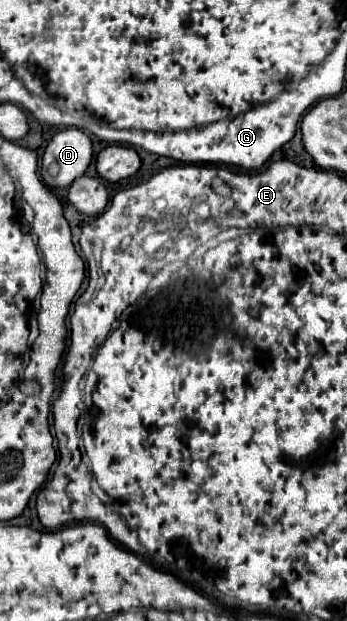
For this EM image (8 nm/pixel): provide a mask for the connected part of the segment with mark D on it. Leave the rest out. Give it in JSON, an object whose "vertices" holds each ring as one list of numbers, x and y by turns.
{"vertices":[[63,129,45,147,41,177,51,189,71,187,71,183,87,171,91,157,91,139,79,129]]}

